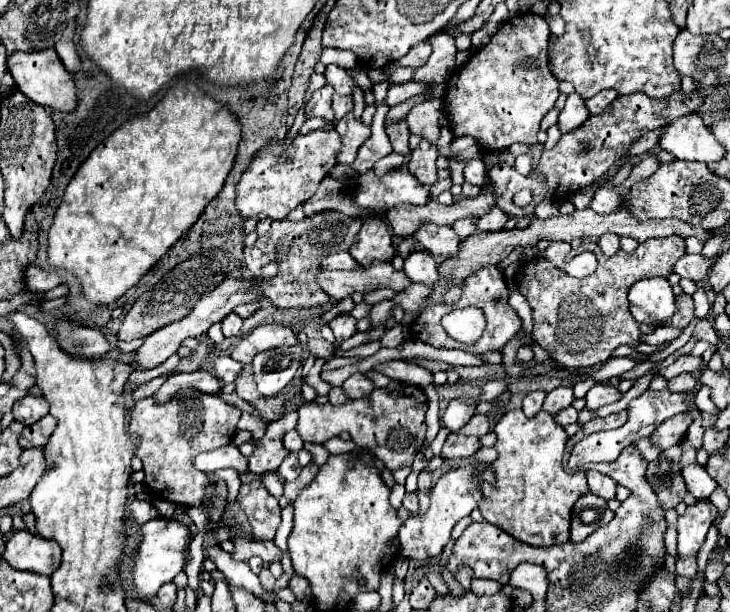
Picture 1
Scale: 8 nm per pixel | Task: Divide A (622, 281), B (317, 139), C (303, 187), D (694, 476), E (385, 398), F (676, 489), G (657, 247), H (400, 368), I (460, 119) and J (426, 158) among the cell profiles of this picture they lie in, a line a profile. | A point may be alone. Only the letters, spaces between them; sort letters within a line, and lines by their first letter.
A G
B C
D
E
F
H
I
J

